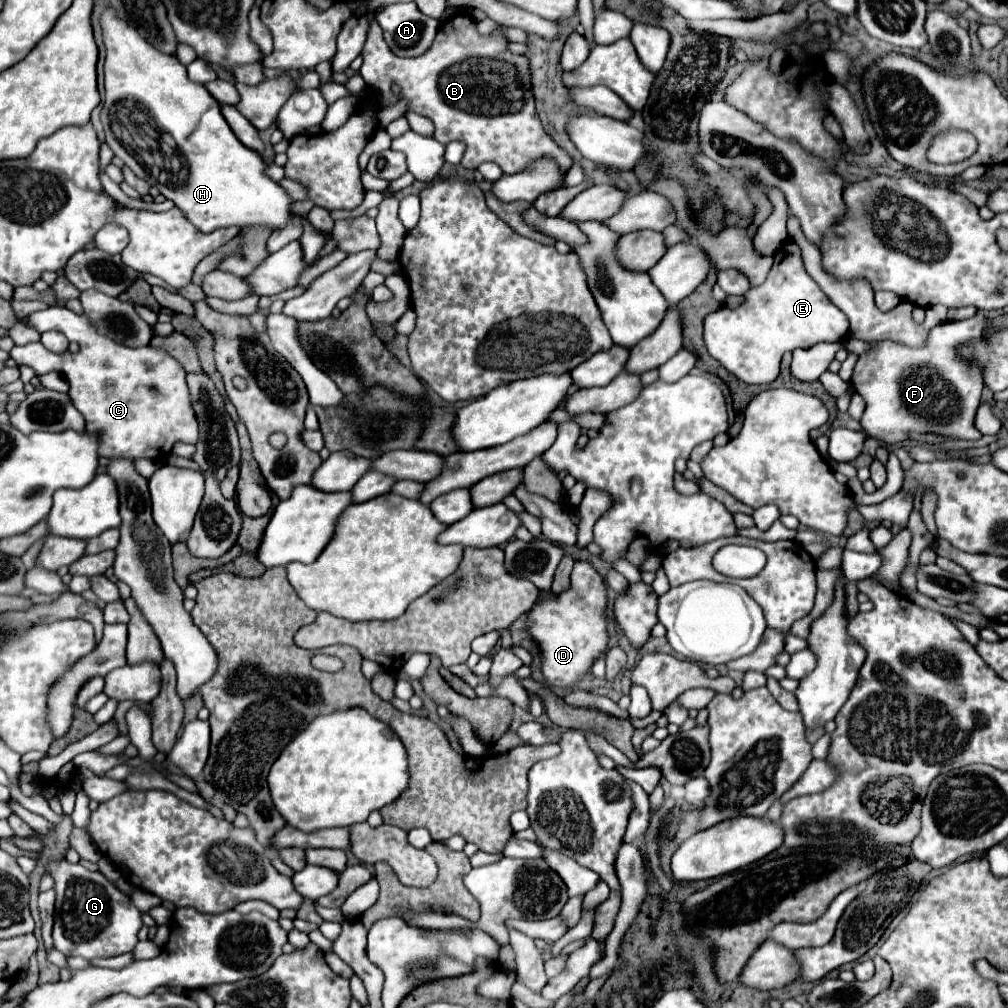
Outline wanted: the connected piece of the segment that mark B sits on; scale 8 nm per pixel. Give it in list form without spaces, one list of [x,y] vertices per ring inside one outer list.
[[[457,14],[445,20],[433,46],[415,58],[395,56],[383,40],[381,26],[373,20],[369,22],[361,56],[361,76],[371,92],[379,92],[389,104],[395,104],[397,98],[391,94],[391,86],[403,86],[403,98],[409,100],[409,110],[417,110],[433,120],[441,144],[449,144],[451,140],[467,144],[461,166],[477,168],[483,162],[495,162],[505,174],[515,174],[539,156],[551,156],[563,170],[571,168],[573,158],[545,134],[537,118],[527,58],[511,54],[507,40],[499,34],[481,36],[469,16]]]

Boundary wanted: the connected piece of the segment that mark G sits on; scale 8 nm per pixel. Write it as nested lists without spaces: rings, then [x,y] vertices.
[[[67,860],[51,862],[49,874],[55,880],[55,892],[57,892],[55,926],[53,926],[53,944],[57,950],[61,950],[65,956],[81,956],[85,960],[91,960],[97,956],[105,958],[105,956],[127,954],[135,948],[137,932],[143,926],[143,922],[141,922],[141,912],[137,910],[137,906],[131,902],[129,896],[119,892],[117,886],[111,884],[101,872],[89,872],[81,864],[69,864]]]

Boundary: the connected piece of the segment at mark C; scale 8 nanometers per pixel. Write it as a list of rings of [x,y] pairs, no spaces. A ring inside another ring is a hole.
[[[49,306],[47,310],[33,312],[27,326],[45,332],[61,330],[67,340],[79,344],[79,352],[49,352],[41,342],[27,346],[13,346],[11,358],[21,366],[31,366],[37,374],[61,370],[71,388],[69,396],[77,410],[85,416],[87,430],[101,434],[99,454],[107,458],[149,458],[171,452],[175,442],[197,442],[197,419],[187,390],[185,370],[169,358],[163,350],[153,346],[129,348],[97,334],[95,326],[83,316],[67,308]]]

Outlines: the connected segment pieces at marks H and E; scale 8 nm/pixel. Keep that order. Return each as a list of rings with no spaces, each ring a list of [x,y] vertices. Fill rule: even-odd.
[[[107,8],[101,16],[101,24],[107,48],[101,122],[105,128],[105,142],[111,146],[115,156],[119,156],[125,166],[135,172],[135,176],[147,180],[165,198],[173,200],[175,206],[187,214],[193,226],[203,232],[227,226],[285,226],[285,222],[295,216],[289,210],[293,200],[277,182],[265,178],[265,162],[257,152],[249,150],[235,138],[221,114],[221,104],[201,84],[187,78],[185,66],[175,56],[155,50],[149,42],[145,42],[145,38],[141,38],[135,30],[129,30],[125,22],[113,16],[113,8]]]
[[[787,240],[781,250],[777,250],[775,264],[767,280],[745,294],[745,304],[741,304],[739,308],[719,308],[705,318],[705,344],[709,354],[747,384],[771,384],[779,376],[781,356],[785,352],[795,348],[811,348],[817,342],[843,342],[847,334],[847,316],[823,294],[817,282],[805,272],[801,250],[793,240]]]

